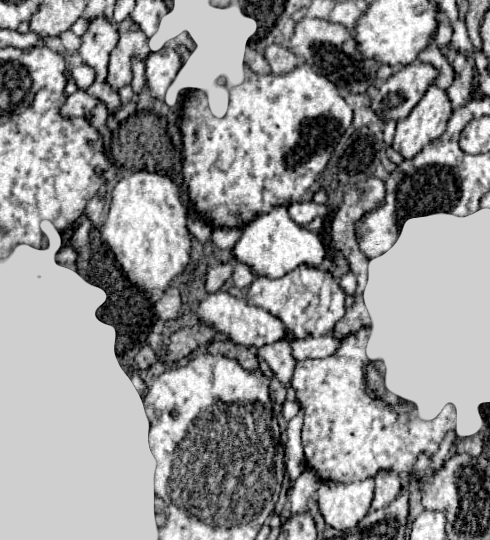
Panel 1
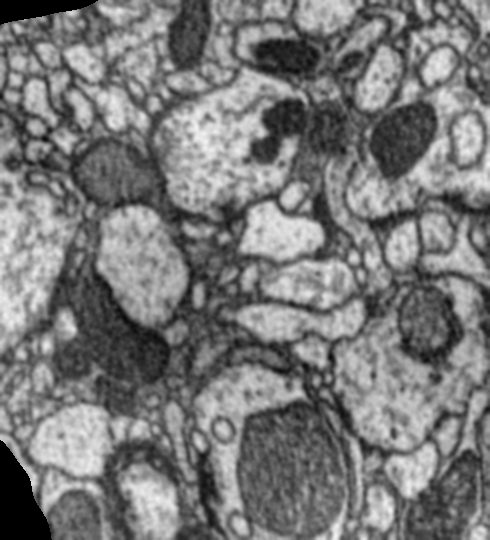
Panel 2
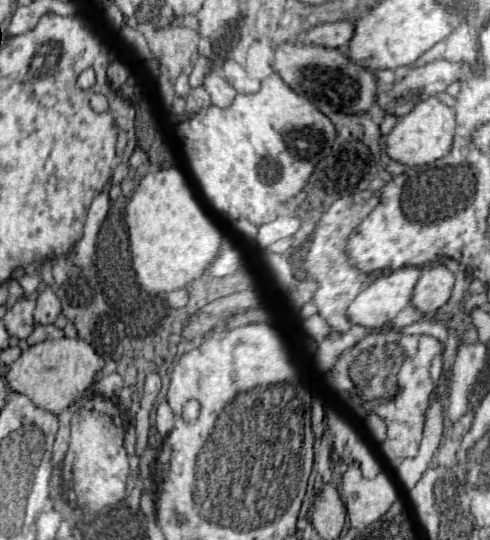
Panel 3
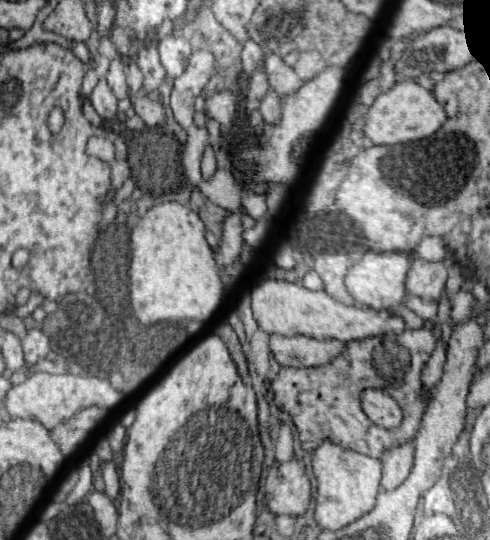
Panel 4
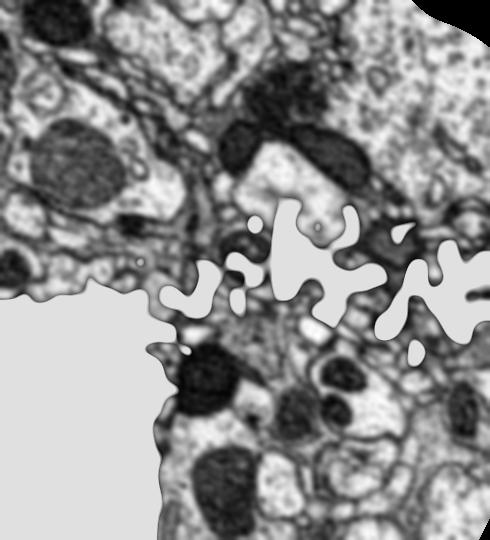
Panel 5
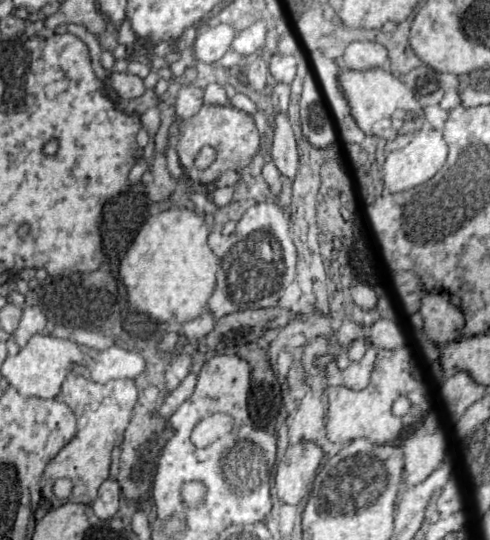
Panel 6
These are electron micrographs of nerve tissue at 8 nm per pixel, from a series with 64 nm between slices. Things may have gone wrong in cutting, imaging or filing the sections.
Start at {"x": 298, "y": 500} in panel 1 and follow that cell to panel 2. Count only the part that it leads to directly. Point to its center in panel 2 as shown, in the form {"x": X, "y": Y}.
{"x": 374, "y": 462}

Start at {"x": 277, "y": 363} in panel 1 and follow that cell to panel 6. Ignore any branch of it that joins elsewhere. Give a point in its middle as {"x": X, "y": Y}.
{"x": 357, "y": 376}

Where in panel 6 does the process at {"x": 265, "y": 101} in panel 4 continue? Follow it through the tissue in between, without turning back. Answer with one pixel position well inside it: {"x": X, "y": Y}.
{"x": 284, "y": 149}

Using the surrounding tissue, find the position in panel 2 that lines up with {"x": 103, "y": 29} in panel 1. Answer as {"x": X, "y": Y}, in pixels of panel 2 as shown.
{"x": 32, "y": 79}

